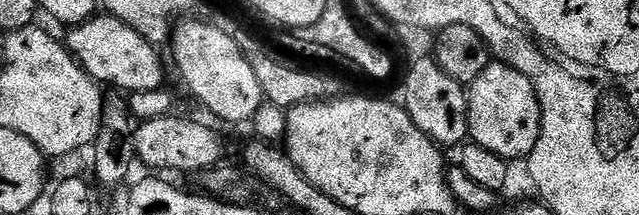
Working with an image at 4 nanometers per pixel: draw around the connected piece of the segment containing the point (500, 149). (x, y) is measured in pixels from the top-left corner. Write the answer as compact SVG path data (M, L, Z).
M494 60L468 86L469 95L469 137L472 144L487 147L495 155L510 163L528 158L529 152L541 134L541 108L535 95L535 87L527 75L515 71L515 67Z

